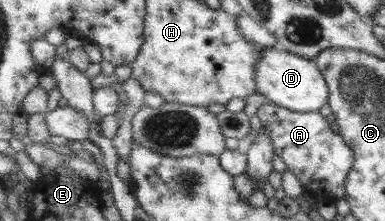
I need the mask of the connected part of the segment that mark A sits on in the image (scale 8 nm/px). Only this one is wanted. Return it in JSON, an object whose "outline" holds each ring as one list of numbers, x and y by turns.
{"outline":[[273,101,265,103,257,113,262,126,267,126,273,136,275,153,283,160,287,170,295,173,305,186,306,194,317,201,334,203,346,198,345,185,349,173,356,165,355,150,335,133,331,123,319,111,293,111]]}

